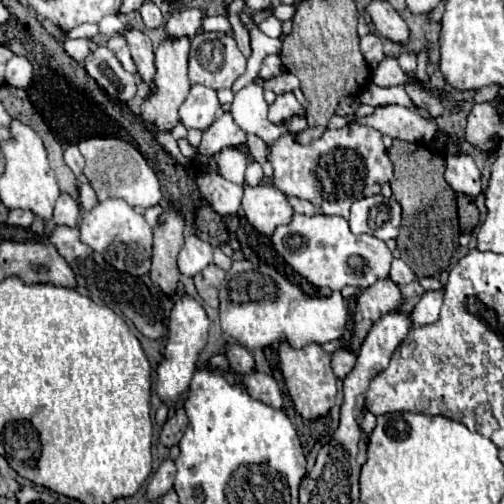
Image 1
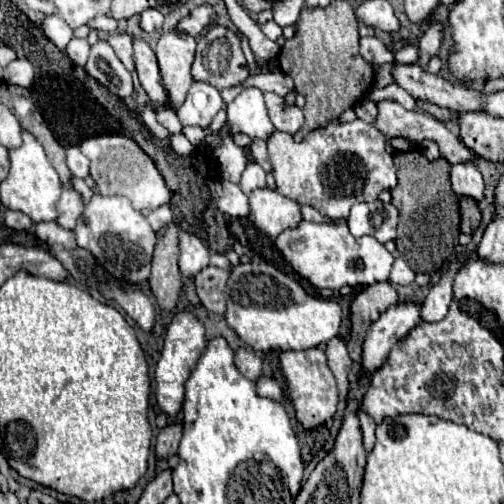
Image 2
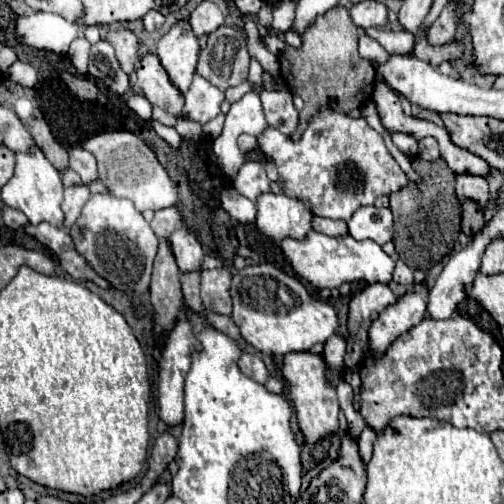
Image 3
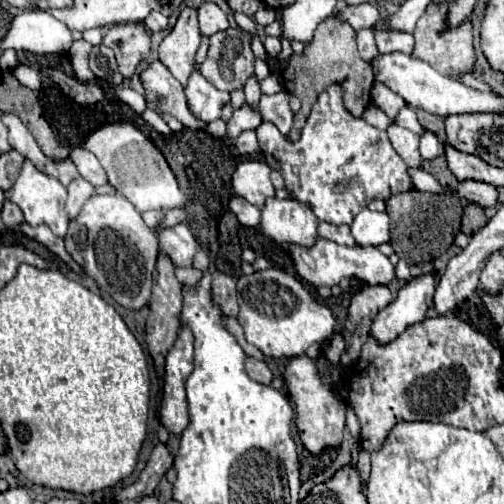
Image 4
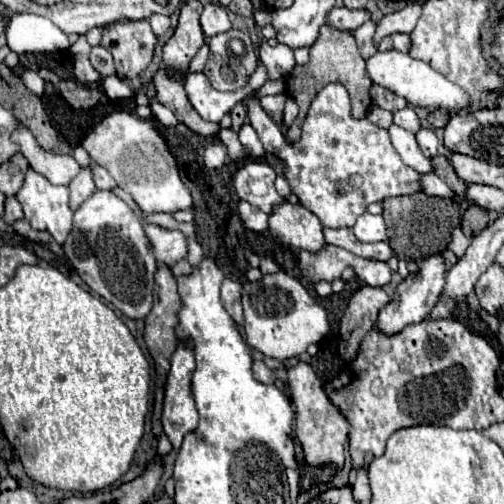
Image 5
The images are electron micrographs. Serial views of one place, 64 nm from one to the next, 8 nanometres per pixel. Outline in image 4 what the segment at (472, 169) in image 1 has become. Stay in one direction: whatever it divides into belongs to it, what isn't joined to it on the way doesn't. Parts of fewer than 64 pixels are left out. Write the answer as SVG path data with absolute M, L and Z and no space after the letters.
M474 180L460 182L458 194L460 194L460 198L474 202L482 208L490 208L490 206L496 206L500 202L500 194L498 194L496 186L486 184L486 182L474 182Z

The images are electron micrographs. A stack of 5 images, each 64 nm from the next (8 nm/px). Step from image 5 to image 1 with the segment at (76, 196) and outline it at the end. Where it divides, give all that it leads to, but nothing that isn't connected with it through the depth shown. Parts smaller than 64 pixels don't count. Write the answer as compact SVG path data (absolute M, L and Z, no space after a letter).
M60 194L60 198L56 200L56 206L54 206L52 220L44 222L44 234L48 234L54 228L54 224L76 228L78 218L80 218L80 206L78 206L76 198L70 194Z

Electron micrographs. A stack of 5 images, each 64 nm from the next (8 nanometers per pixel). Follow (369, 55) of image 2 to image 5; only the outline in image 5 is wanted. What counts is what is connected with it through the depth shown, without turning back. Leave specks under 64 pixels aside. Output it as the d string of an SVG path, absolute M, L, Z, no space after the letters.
M366 20L360 28L356 28L352 34L356 38L356 46L360 50L360 56L366 60L370 58L372 54L376 54L376 48L374 48L374 42L372 42L372 36L374 36L374 30L376 30L376 22L374 20Z

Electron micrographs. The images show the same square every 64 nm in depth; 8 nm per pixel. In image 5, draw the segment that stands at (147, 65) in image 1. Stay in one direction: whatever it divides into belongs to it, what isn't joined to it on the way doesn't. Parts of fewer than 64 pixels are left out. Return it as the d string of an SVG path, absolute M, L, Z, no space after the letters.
M158 70L154 74L154 84L156 84L156 100L164 106L168 106L178 122L186 124L192 132L200 134L200 136L216 136L220 132L220 124L212 124L212 122L206 122L190 104L188 96L186 96L186 90L182 84L178 84L176 80L168 78L164 70Z

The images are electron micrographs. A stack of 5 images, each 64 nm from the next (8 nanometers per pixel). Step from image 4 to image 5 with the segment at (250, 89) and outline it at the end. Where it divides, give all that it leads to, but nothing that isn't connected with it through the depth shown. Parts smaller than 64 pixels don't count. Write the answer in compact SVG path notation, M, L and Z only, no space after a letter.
M342 84L324 86L316 94L316 98L314 98L314 102L308 110L308 116L306 116L304 126L302 126L302 138L296 144L290 144L290 142L282 140L282 134L280 134L278 126L262 110L258 98L252 96L252 100L248 102L250 124L256 130L256 134L258 134L260 142L264 144L266 152L276 154L284 160L286 180L288 180L292 192L298 196L302 206L306 206L312 214L318 216L318 220L326 228L352 228L352 224L356 224L356 220L366 212L366 208L372 202L380 202L380 200L390 198L390 196L408 196L408 194L416 194L416 192L422 190L422 182L420 182L422 174L412 170L410 166L406 166L402 162L400 154L394 150L394 146L390 142L388 130L372 124L366 118L356 120L350 110L352 110L350 98L348 98L348 92Z

